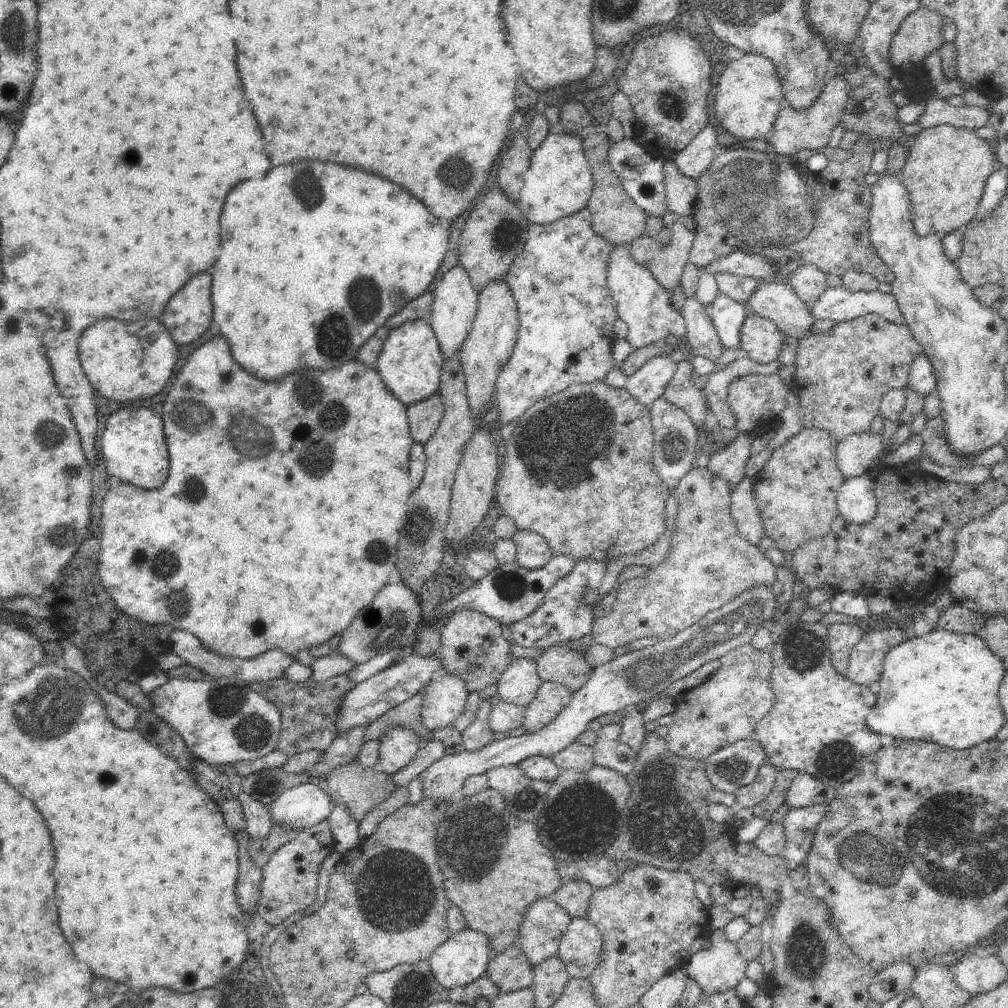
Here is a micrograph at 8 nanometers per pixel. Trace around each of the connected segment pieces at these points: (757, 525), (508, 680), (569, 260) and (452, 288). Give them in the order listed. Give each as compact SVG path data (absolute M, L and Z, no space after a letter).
M756 476L744 477L744 480L731 491L731 513L738 530L753 545L758 545L765 536L765 524L755 497Z
M514 659L498 681L496 700L526 708L536 698L542 683L536 661Z
M584 208L576 214L564 217L563 219L554 221L547 225L528 225L528 238L522 252L514 259L511 269L507 274L507 283L515 298L517 304L517 315L519 320L517 339L515 347L510 358L499 372L496 384L494 398L496 398L493 411L495 412L495 419L498 420L500 426L506 426L512 420L518 420L530 406L534 406L539 400L544 400L553 394L562 392L571 384L587 385L600 381L604 383L608 373L616 366L613 359L612 345L615 337L612 332L612 326L616 319L619 318L617 311L617 304L611 296L611 290L607 285L607 272L609 271L609 262L611 259L611 252L616 246L602 238L597 232L594 232L593 222L591 221L591 212Z
M458 262L458 265L449 270L436 284L433 295L435 299L428 323L438 339L443 359L449 361L457 355L460 358L463 344L473 325L479 294L473 289L466 269Z

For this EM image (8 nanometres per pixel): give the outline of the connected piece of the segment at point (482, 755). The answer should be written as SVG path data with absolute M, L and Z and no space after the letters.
M764 585L749 588L742 592L740 596L734 598L734 600L722 606L722 608L709 612L696 624L678 632L671 639L660 640L656 644L630 651L629 653L615 657L604 666L598 666L598 668L592 669L587 684L577 693L574 693L571 696L569 705L551 723L548 723L538 732L526 733L519 737L509 737L502 741L496 740L492 744L486 745L477 751L468 752L459 748L454 750L454 755L444 755L435 763L432 763L422 774L419 774L420 780L423 782L424 798L442 799L450 802L450 798L463 787L469 776L485 773L487 770L502 765L517 765L519 762L534 755L542 755L552 759L557 752L560 752L563 748L576 741L593 720L610 713L624 711L632 705L638 704L638 702L642 703L642 700L654 699L659 696L660 692L664 692L664 690L670 685L673 685L677 680L696 671L702 665L716 659L721 659L727 652L749 643L752 635L762 625L769 625L771 620L777 618L775 608L778 605L772 588L769 589Z

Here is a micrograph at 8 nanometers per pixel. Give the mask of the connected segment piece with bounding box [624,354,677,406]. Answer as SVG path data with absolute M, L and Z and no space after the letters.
M658 354L631 374L624 388L634 398L650 406L657 398L663 396L676 369L677 363L672 361L670 356Z

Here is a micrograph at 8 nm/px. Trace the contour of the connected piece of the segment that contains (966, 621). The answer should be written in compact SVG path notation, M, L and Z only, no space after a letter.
M954 603L941 614L937 622L937 628L955 633L976 635L976 632L985 625L987 620L986 616Z

